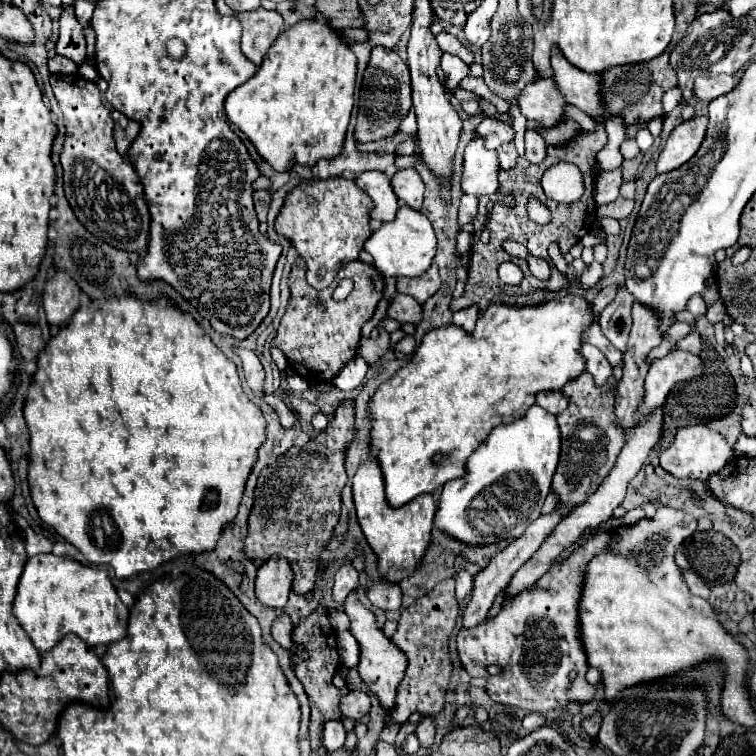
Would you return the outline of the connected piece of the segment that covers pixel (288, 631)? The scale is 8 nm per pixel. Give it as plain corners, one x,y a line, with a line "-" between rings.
281,612
281,614
275,618
273,626
271,626
273,640
275,640
275,642
279,642
279,644
281,644
285,650
289,650
293,656
297,656
297,658
301,658
301,660
307,660
307,658
309,658
307,650
305,650
303,646
295,644
295,642
293,642
293,638
291,638
293,628
295,628
295,626
293,626
291,616
289,616
289,614
285,614
285,612

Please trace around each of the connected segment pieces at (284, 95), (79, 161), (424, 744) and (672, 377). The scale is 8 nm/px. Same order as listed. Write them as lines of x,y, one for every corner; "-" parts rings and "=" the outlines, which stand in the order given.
299,20
287,28
271,50
263,58
255,76
245,84
237,86
225,100
225,112
231,124
235,124
257,148
257,152
275,168
289,170
295,162
303,166
313,166
319,158
333,158
341,152
351,108
353,108
353,90
355,90
357,58
347,46
345,38
319,20
=
79,74
49,78
53,94
65,118
65,142
59,154
63,166
63,188
77,220
97,238
127,252
147,250
149,210
143,198
143,184
133,166
115,150
113,118
101,102
95,82
=
425,718
417,724
417,730
415,730
417,738
419,738
419,744
421,748
429,748
429,744
433,744
435,740
435,726
431,722
431,718
=
673,348
665,358
655,360
645,378
645,394
639,410
635,412
635,426
639,426
639,422
645,422
665,402
665,396
673,384
695,378
701,372
701,358
685,350

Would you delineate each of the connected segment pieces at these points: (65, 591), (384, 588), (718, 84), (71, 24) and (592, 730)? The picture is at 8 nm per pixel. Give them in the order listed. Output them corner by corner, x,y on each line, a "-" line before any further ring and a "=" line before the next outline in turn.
31,556
19,580
13,614
39,652
47,652
65,634
77,634
85,644
99,646
121,640
127,634
129,608
119,600
109,574
89,568
69,556
=
375,582
367,592
371,604
383,612
399,610
401,606
401,588
389,582
=
719,74
719,76
711,76
711,78
697,78
693,96
697,100
711,102
711,100
727,94
737,84
737,80
739,80
737,76
727,76
727,74
=
75,2
63,8
59,18
59,40
57,40
57,54
81,64
85,60
85,36
83,26
75,18
=
595,712
593,716
589,716
589,718
583,718
583,720
581,720
583,730
585,730
585,732
589,732
591,736
595,736
595,734
597,734
599,724
601,724
601,716
599,716
599,712

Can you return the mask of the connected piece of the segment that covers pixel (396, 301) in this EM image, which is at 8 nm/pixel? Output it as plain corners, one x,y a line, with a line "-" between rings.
395,294
389,300
389,308
387,308
387,318
393,318
397,322
409,322
415,324
421,320
421,304
411,298
411,296
403,296
403,294

